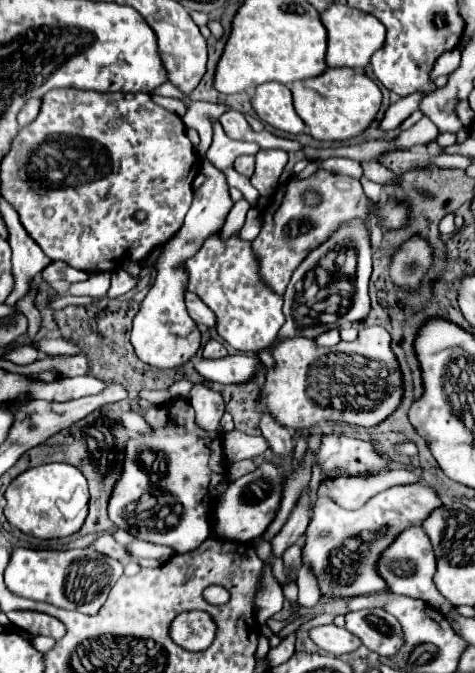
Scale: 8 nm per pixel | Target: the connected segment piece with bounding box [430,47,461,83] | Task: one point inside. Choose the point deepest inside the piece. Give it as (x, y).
(447, 63)

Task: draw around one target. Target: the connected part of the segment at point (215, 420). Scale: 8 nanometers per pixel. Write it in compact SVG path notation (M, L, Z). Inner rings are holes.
M194 384L188 396L188 402L196 410L196 422L204 430L214 430L222 432L220 428L220 418L224 414L224 400L220 392L204 386L204 384Z

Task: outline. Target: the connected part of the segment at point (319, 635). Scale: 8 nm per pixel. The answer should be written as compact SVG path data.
M334 624L328 626L316 626L310 630L310 638L328 654L348 654L360 648L360 638L350 634L346 628L338 628Z

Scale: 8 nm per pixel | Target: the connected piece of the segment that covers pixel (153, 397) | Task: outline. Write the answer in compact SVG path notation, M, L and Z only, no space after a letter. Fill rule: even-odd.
M142 390L140 394L138 394L138 398L144 398L154 404L162 404L170 402L172 400L172 396L170 396L170 392L168 390Z

